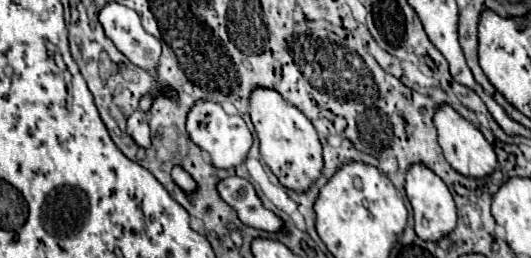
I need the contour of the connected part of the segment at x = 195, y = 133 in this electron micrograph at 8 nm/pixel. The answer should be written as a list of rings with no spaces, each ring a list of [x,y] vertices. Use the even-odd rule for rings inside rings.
[[[198,99],[192,105],[186,117],[186,131],[200,149],[210,153],[214,167],[220,169],[230,169],[240,165],[252,147],[252,133],[248,131],[244,119],[240,115],[228,115],[220,103],[208,99]]]

